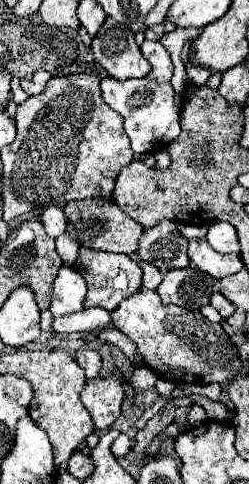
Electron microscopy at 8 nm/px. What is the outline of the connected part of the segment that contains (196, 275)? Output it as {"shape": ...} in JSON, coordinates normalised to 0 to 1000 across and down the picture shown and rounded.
{"shape":[[[787,552],[683,556],[627,601],[659,626],[803,638],[843,626],[843,610],[859,605],[859,572]]]}

